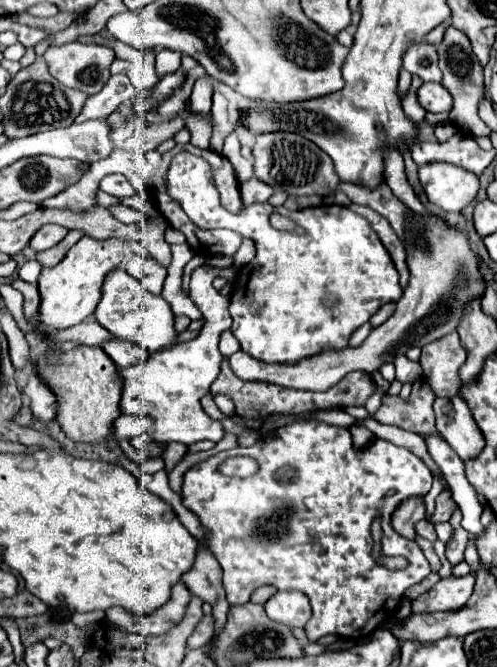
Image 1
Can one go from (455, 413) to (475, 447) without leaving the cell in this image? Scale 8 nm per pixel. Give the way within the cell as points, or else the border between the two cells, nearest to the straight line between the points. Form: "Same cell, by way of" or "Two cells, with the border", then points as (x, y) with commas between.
Same cell, by way of (465, 429)

